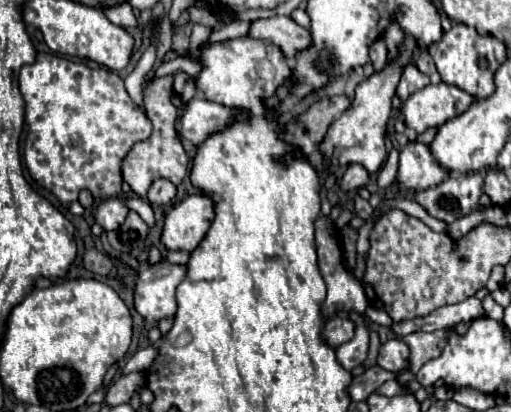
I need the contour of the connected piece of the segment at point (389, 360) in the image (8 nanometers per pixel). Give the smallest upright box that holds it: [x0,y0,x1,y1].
[378,338,410,372]

